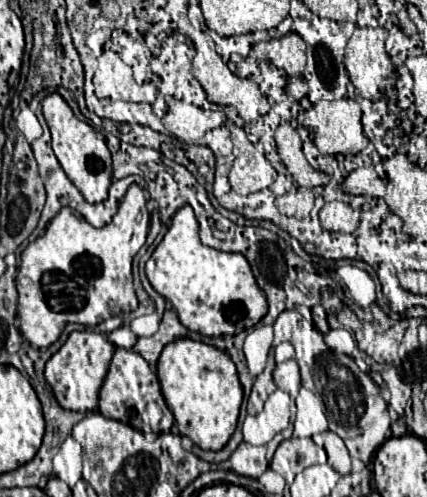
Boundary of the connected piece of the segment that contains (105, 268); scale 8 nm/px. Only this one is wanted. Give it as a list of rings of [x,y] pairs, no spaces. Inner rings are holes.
[[[132,184],[122,198],[118,212],[112,216],[110,224],[102,228],[94,228],[82,216],[74,214],[70,208],[62,208],[48,224],[44,236],[36,238],[22,252],[22,262],[16,276],[18,288],[18,318],[20,332],[24,338],[36,346],[46,348],[58,340],[66,322],[76,322],[82,326],[96,326],[110,316],[128,314],[138,308],[138,300],[132,288],[132,258],[146,242],[150,224],[150,214],[146,210],[144,190],[138,184]]]

